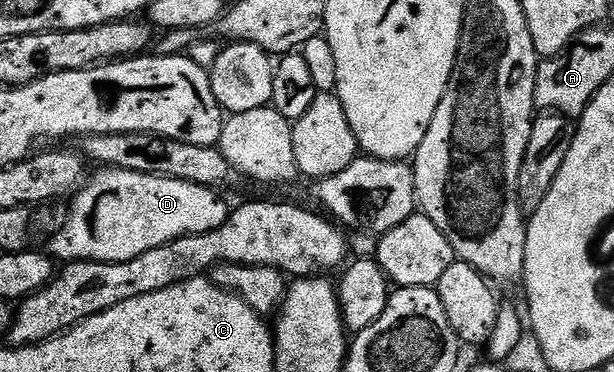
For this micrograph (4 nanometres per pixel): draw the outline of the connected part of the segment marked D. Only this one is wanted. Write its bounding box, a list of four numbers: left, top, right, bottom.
[48,167,231,264]

